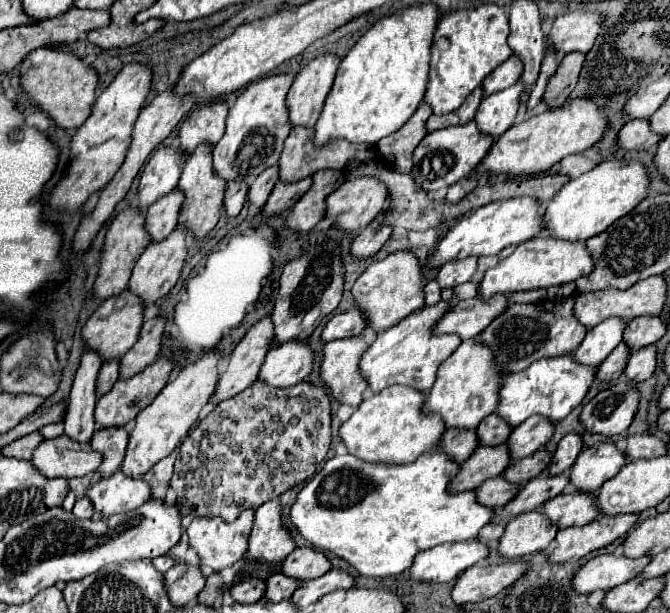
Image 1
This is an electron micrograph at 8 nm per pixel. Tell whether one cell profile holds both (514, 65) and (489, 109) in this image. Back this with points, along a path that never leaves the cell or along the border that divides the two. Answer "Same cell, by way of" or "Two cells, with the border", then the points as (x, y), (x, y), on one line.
Two cells, with the border (483, 97), (506, 90), (506, 88), (509, 88), (518, 81)

